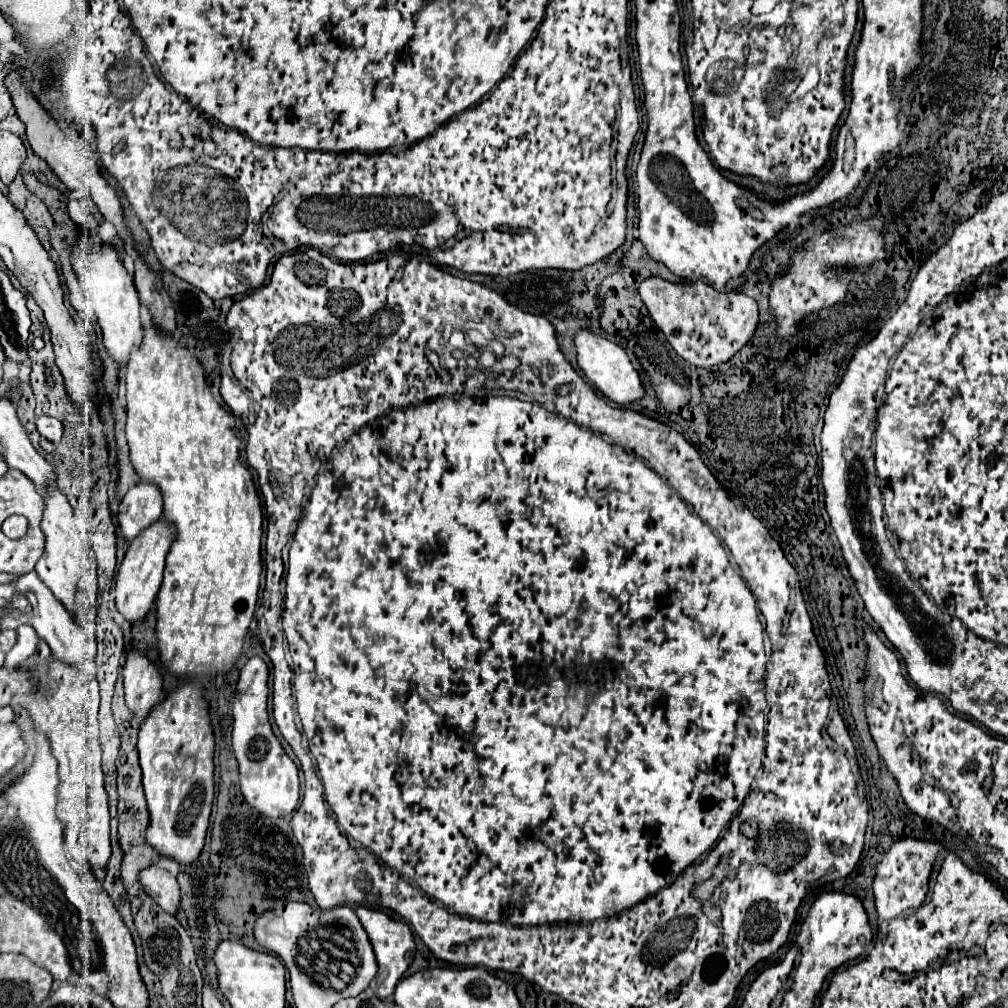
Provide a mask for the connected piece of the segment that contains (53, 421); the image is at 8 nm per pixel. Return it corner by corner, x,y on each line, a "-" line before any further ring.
39,416
37,418
37,430
43,438
51,440
53,444
59,444
59,440
63,436
63,424
53,416

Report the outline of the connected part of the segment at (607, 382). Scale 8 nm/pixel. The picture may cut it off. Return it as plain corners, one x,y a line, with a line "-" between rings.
585,326
585,328
579,328
577,334
575,334
575,348
577,348
577,364
579,364
581,372
609,400
613,400
617,404
631,404
631,402
635,402
635,400
639,400
643,396
641,378
639,378
637,370
633,368
627,352
621,346
617,346
617,344
605,340
605,338
595,336

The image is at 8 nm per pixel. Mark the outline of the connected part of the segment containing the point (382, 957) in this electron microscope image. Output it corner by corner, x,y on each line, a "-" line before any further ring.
357,906
357,916
373,944
373,950
375,950
375,958
377,958
377,964
379,964
379,970
375,974
375,978
371,980
369,988
373,990
373,994
381,1000
385,1000
389,994
393,994
399,978
403,976
403,972
409,968
409,964
413,962
413,956
415,956
415,940
413,940
413,934
409,930
409,926
405,922
399,922
399,920
393,920
391,916
387,916
385,912
381,910
373,910
373,908
365,908
365,906

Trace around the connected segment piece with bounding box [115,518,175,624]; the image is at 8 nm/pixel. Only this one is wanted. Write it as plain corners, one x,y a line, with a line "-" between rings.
159,518
151,528
145,528
141,532
141,536
129,544
129,550
119,566
117,582
115,582
115,606
117,606
117,612
129,624
143,622
147,618
153,602
155,602
155,596
157,596
161,580
163,580
165,556
167,556
169,546
171,546
173,532
175,530
169,524
165,524
163,518

